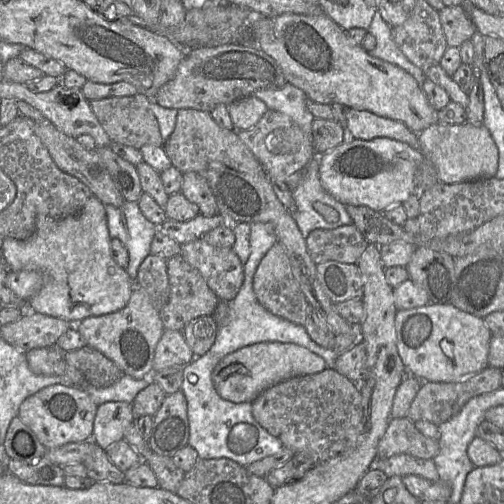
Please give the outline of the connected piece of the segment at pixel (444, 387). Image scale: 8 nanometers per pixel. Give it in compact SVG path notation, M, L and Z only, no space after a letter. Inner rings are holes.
M487 367L481 372L458 382L423 382L410 406L407 418L411 419L414 423L425 420L439 426L457 415L473 397L495 391L501 387L502 370L493 367Z

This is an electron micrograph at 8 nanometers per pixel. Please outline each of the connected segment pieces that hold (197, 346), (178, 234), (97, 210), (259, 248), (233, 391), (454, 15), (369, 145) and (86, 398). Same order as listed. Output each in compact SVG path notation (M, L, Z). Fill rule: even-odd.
M212 315L196 317L185 326L183 335L195 357L204 355L211 348L218 327Z
M200 213L185 222L167 219L158 227L165 235L182 245L199 239L205 233L224 224L227 224L227 221L219 213L213 216L205 216Z
M92 195L84 204L84 206L76 214L70 215L62 219L54 219L46 215L38 215L36 218L36 231L34 235L26 240L17 240L14 238L4 238L1 247L1 255L3 261L9 267L9 271L20 270L36 270L40 271L44 278L44 285L40 291L26 301L26 312L36 312L45 314L51 317L60 318L68 321L72 325L76 325L78 322L90 316L99 316L111 312L115 312L123 308L129 301L131 294L136 286L135 280L132 279L127 271L119 266L113 259L111 252L111 236L109 235L107 227L107 216L103 203Z
M252 222L250 224L250 255L244 264L244 278L254 276L256 268L267 253L276 243L275 227L269 222Z
M260 342L226 355L212 372L219 396L233 403L252 403L267 388L297 376L316 374L327 368L325 360L309 349L281 342Z
M463 5L444 7L439 11L440 23L449 47L460 47L476 32Z
M348 138L334 149L318 154L323 188L345 205L367 206L385 211L417 194L415 172L424 159L420 149L389 138L370 141Z
M54 384L26 398L20 405L17 417L28 426L47 449L68 443L92 440L97 405L81 386Z

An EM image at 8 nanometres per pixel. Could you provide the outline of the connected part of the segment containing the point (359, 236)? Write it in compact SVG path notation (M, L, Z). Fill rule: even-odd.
M348 224L335 229L315 229L307 236L306 244L316 265L330 260L357 264L369 242L354 224Z

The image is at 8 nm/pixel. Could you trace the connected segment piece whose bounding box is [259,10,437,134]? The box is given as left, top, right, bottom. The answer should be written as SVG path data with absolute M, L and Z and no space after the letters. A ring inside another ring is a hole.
M322 10L312 15L284 13L273 17L273 23L272 39L266 43L260 42L259 48L278 63L287 82L304 91L313 102L329 105L339 103L349 108L370 111L402 122L417 134L437 123L437 111L430 105L423 88L411 74L371 56L362 46L352 43L346 32Z

